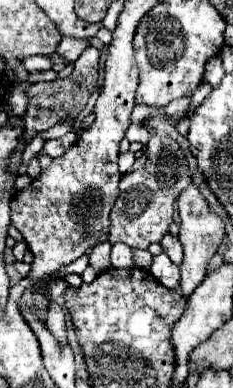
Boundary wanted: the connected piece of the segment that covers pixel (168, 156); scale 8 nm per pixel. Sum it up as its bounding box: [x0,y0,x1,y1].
[110,135,190,249]

